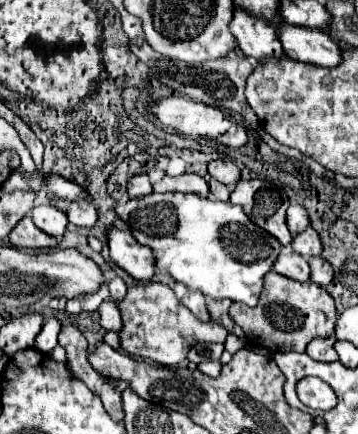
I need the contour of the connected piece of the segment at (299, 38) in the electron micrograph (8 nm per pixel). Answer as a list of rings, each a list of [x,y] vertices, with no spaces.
[[[282,22],[282,24],[276,24],[276,32],[282,44],[282,50],[292,60],[310,62],[310,64],[318,64],[326,68],[334,68],[342,60],[338,42],[334,42],[328,34],[320,30],[290,26]]]

